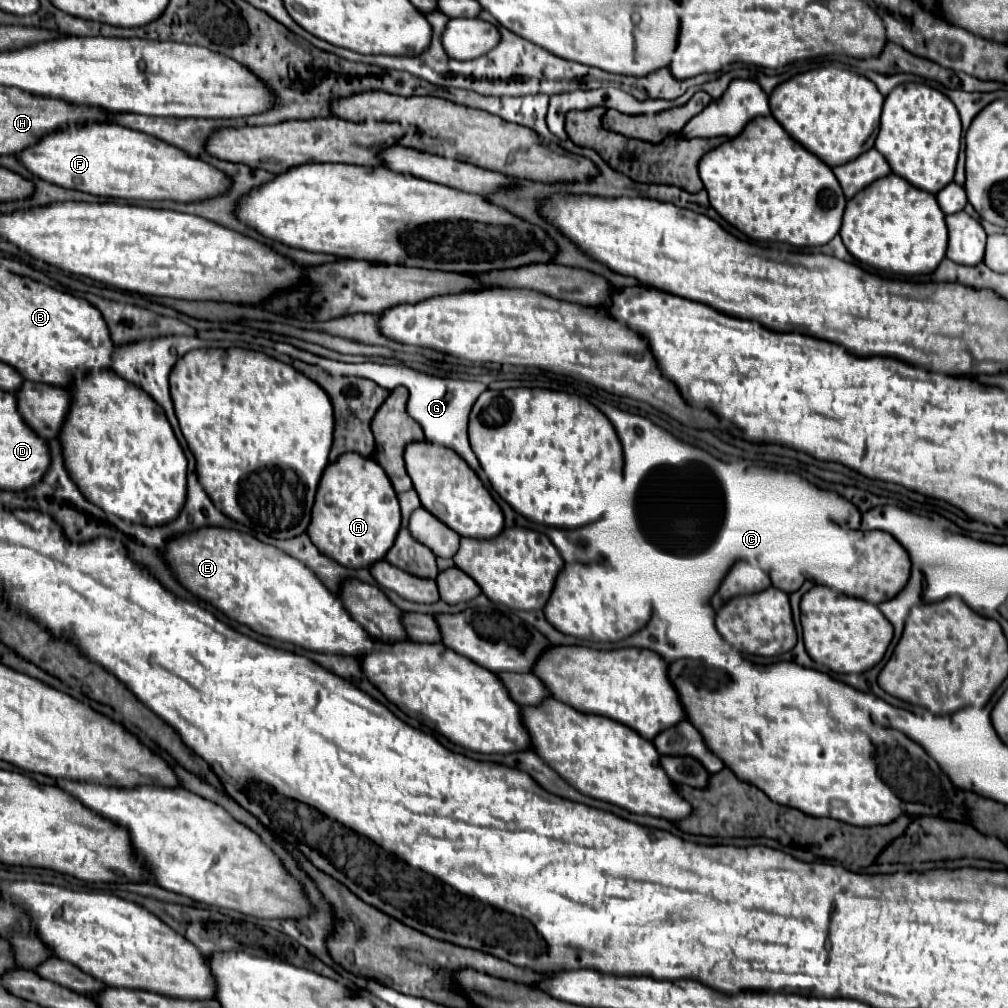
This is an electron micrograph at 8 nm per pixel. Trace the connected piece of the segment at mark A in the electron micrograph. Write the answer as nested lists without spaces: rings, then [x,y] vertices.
[[[345,453],[335,463],[329,463],[325,467],[319,489],[317,489],[313,513],[311,513],[311,525],[307,529],[307,535],[313,539],[315,547],[323,555],[337,559],[337,563],[351,569],[369,569],[377,561],[385,559],[387,551],[395,543],[399,529],[401,529],[401,511],[399,511],[397,493],[393,491],[389,477],[385,475],[383,467],[379,467],[377,461],[355,455],[355,453]]]

